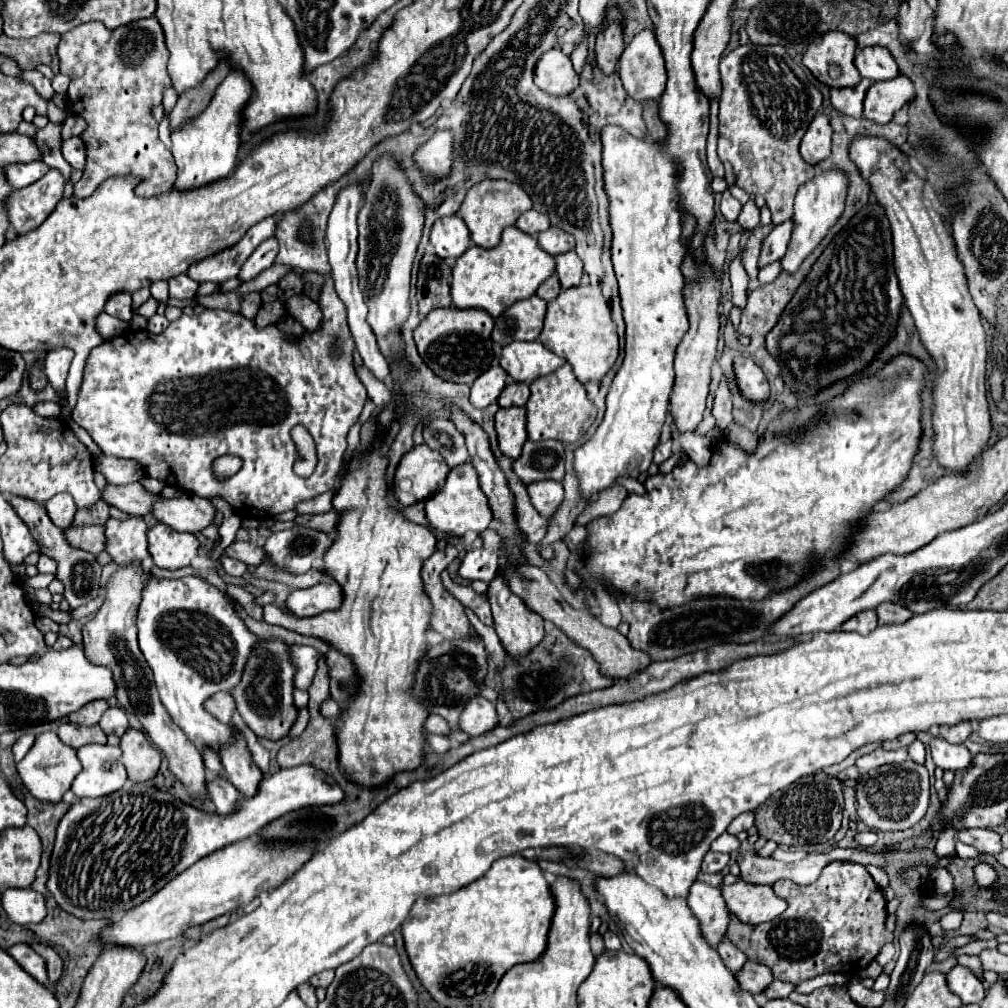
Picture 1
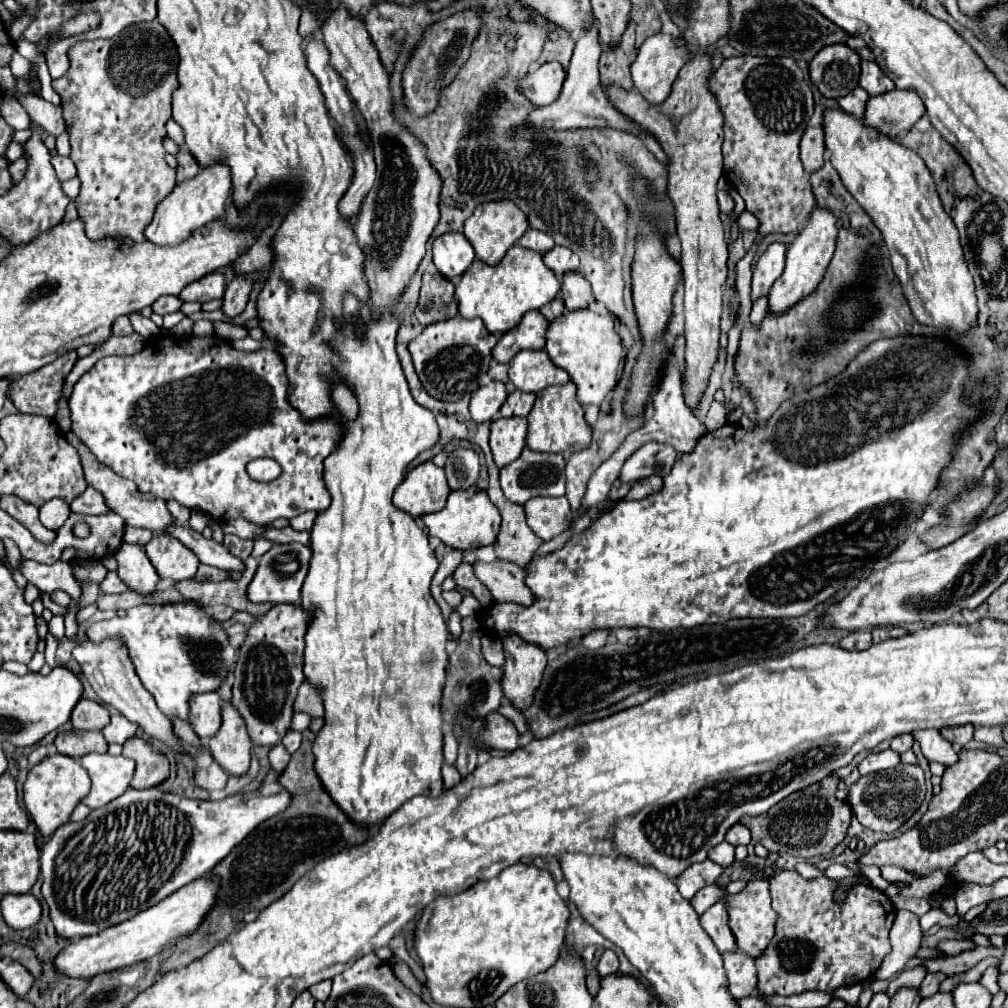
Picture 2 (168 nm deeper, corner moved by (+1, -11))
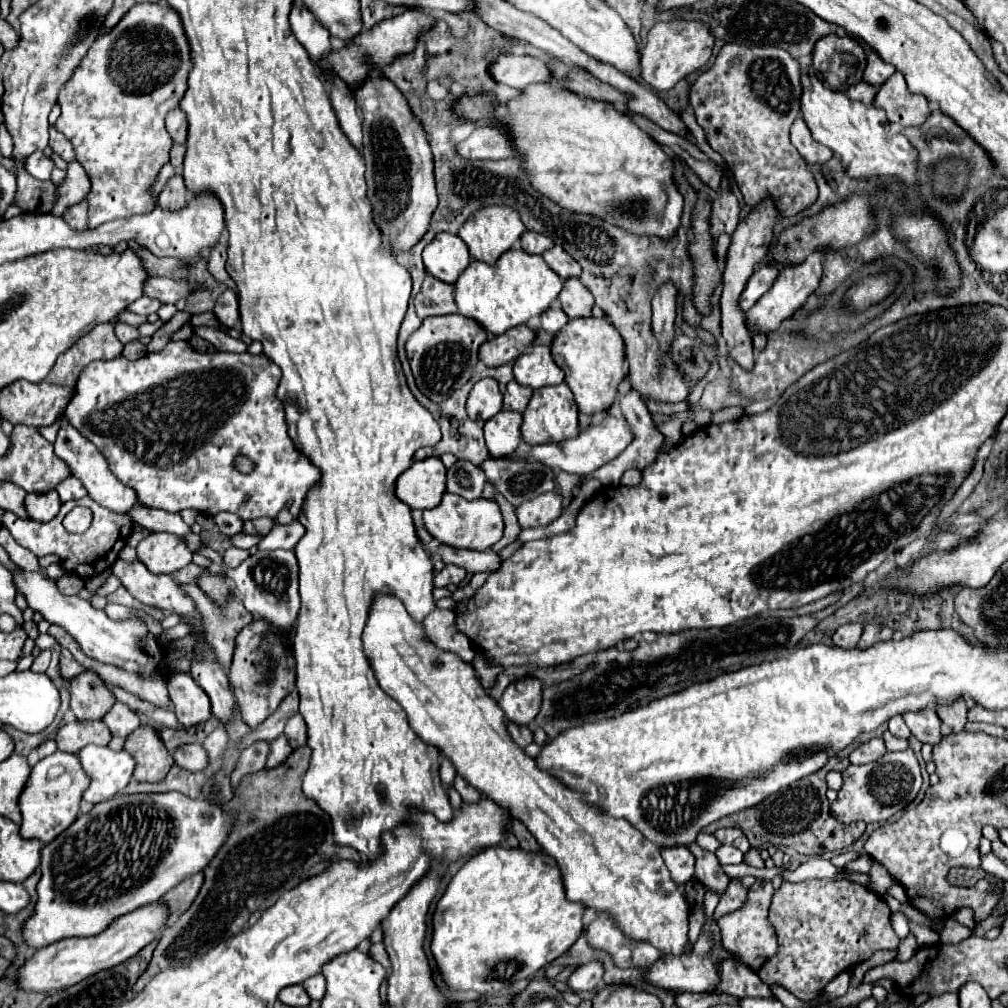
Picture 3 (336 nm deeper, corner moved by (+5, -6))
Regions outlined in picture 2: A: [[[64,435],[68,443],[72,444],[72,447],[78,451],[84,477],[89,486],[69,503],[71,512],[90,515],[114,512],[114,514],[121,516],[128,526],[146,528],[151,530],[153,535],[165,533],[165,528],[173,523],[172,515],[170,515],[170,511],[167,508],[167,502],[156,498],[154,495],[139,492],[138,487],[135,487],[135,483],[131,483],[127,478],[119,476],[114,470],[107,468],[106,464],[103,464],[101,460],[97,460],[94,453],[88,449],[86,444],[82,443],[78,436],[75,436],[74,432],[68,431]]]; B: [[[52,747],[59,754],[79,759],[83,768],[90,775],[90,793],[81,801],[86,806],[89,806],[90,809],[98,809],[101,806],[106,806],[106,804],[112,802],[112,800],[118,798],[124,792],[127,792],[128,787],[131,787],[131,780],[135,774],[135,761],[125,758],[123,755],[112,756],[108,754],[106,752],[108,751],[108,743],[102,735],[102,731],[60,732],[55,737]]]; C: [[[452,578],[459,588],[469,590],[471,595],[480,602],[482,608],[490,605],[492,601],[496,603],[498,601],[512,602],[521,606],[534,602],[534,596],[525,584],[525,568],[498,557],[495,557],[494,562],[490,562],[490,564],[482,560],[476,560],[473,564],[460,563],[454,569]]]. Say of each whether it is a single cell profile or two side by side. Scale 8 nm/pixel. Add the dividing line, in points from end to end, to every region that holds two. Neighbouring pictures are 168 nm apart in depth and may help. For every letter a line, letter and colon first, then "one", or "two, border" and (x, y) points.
A: two, border (89, 487), (91, 486), (102, 497), (105, 505), (111, 511)
B: two, border (106, 753), (90, 752), (84, 754), (79, 759)
C: two, border (471, 564), (470, 566), (475, 577), (489, 591), (493, 600)

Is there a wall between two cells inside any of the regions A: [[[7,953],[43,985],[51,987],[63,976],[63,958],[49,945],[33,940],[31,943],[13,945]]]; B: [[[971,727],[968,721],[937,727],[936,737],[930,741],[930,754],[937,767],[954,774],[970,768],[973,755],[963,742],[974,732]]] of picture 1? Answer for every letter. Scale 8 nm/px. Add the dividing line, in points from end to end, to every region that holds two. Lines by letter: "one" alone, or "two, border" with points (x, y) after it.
A: two, border (30, 943), (29, 945), (46, 964), (47, 983), (49, 985)
B: two, border (936, 735), (953, 744), (962, 744)

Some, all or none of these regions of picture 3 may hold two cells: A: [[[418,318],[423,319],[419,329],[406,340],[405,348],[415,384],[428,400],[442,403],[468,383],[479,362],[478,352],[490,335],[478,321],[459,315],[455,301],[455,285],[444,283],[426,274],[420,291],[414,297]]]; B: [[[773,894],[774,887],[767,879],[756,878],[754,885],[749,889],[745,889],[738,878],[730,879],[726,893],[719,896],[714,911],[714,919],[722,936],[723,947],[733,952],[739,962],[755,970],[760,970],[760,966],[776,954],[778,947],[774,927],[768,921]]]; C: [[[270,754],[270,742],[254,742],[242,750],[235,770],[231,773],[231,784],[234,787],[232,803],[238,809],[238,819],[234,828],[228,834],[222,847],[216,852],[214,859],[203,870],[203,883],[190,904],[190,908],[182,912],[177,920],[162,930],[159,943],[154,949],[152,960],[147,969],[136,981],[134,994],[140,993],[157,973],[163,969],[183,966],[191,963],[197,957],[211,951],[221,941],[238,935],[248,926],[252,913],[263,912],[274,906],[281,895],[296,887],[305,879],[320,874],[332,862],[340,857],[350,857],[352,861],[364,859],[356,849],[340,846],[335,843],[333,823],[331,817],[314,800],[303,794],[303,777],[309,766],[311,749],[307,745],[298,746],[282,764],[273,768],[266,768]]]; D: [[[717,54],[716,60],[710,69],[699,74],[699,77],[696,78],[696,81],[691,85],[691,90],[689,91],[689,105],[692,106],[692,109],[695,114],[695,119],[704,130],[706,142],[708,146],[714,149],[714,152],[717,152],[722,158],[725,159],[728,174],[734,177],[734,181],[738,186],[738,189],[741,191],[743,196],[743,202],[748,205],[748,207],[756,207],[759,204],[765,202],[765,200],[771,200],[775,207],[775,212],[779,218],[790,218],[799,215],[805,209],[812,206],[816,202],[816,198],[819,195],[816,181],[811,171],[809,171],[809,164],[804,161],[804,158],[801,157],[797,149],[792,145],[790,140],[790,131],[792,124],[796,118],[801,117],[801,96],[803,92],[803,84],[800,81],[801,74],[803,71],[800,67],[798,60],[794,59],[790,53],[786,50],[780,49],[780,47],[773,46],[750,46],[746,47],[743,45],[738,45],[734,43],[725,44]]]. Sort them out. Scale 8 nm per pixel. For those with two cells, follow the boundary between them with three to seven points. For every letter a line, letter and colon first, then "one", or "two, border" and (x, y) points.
A: two, border (457, 312), (430, 315), (423, 319)
B: two, border (747, 889), (744, 904), (722, 915), (716, 921)
C: two, border (265, 768), (245, 774), (234, 787)
D: one

